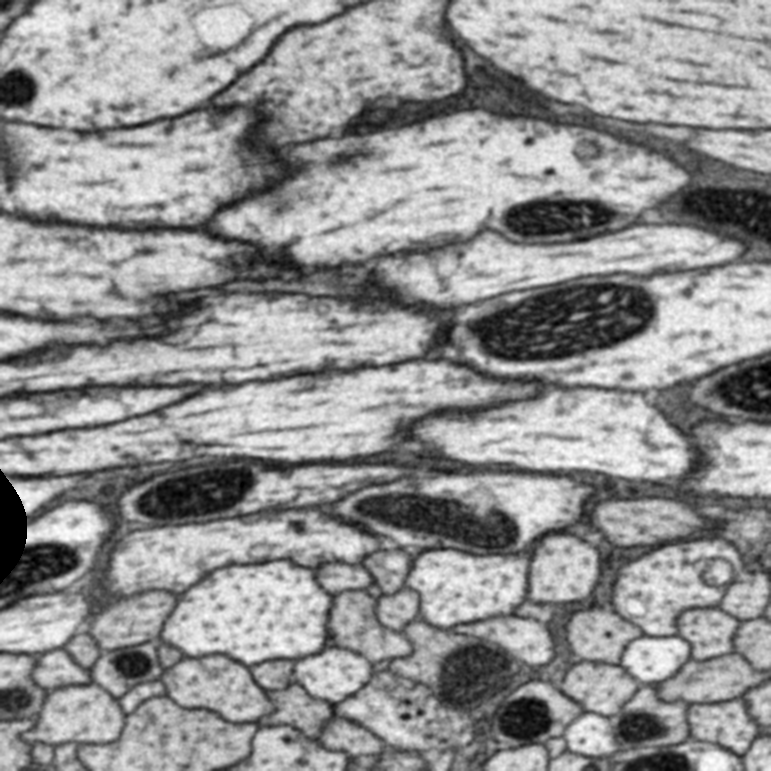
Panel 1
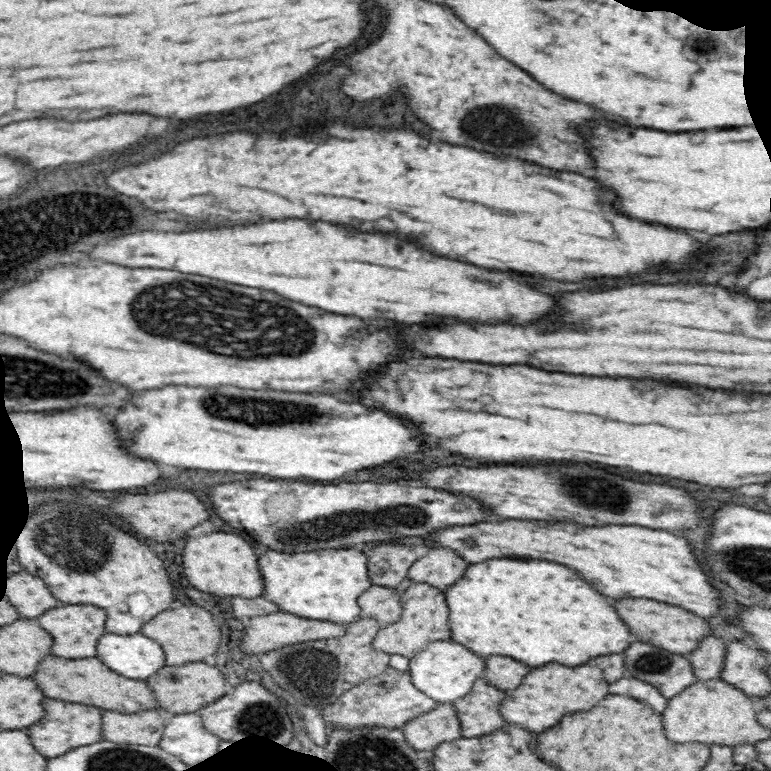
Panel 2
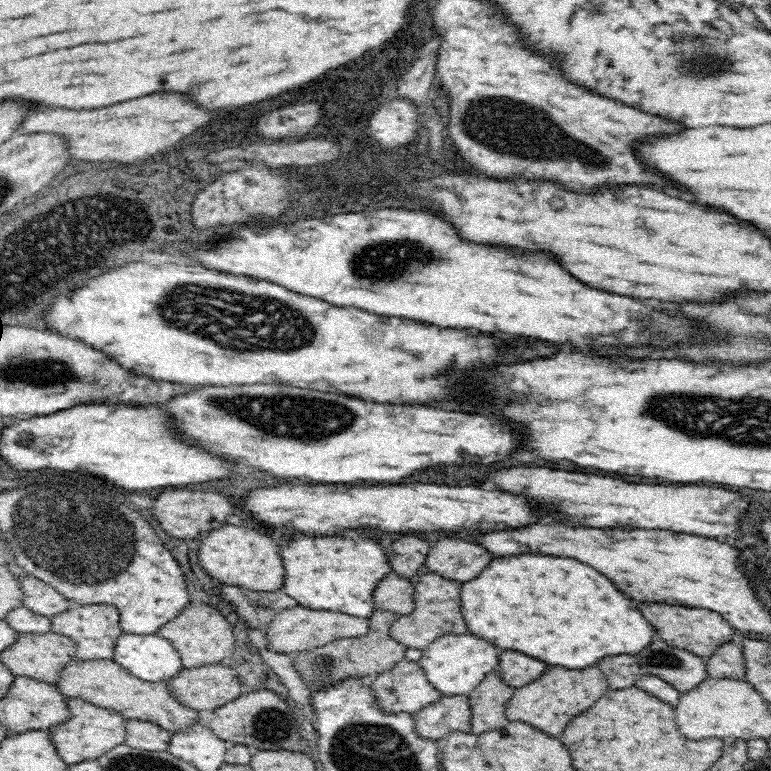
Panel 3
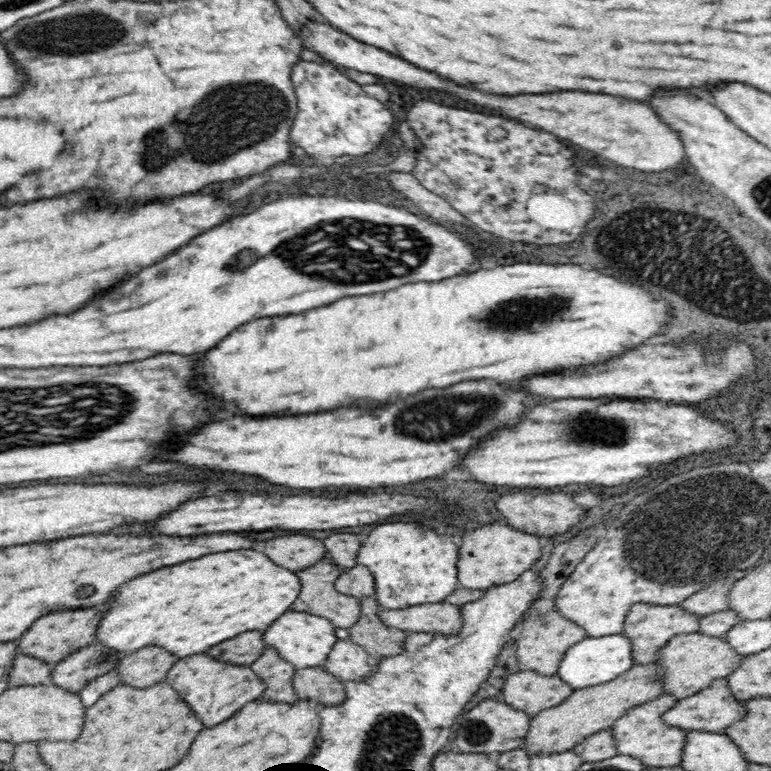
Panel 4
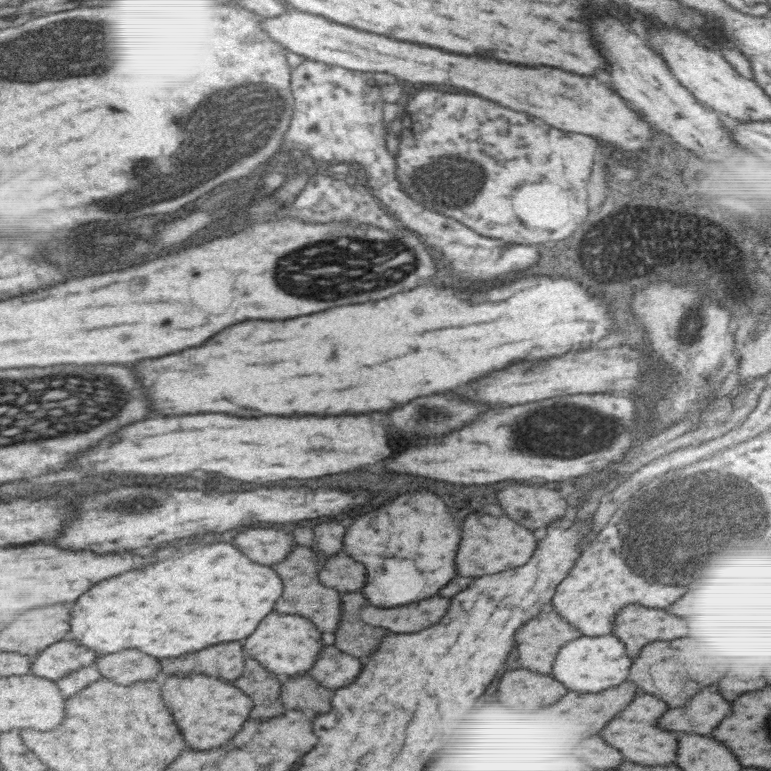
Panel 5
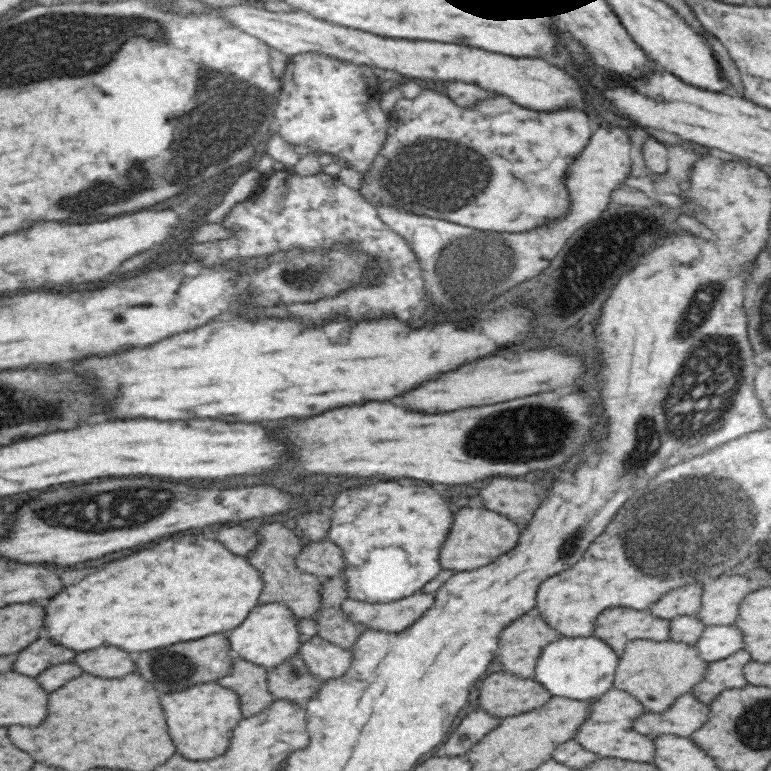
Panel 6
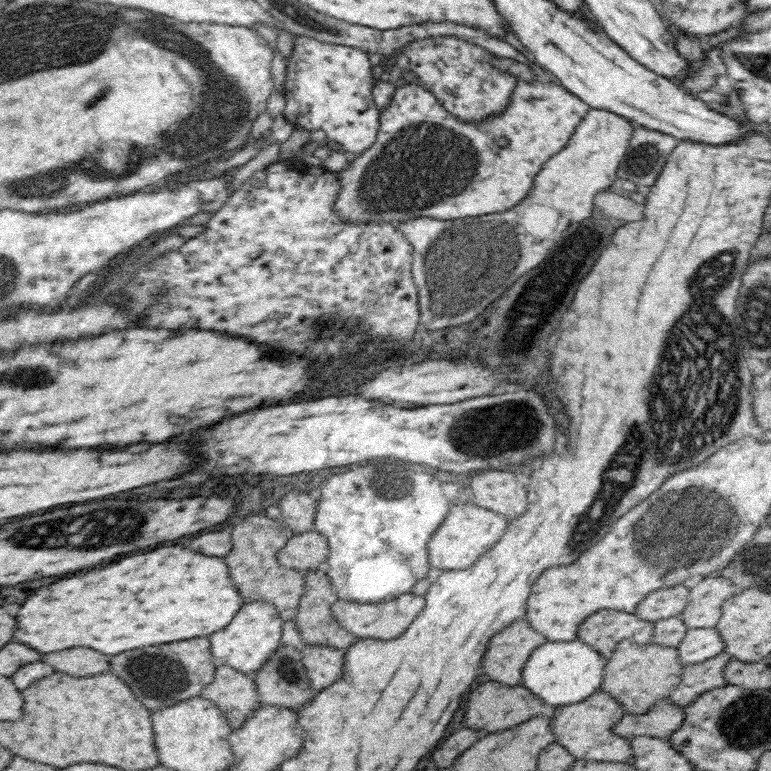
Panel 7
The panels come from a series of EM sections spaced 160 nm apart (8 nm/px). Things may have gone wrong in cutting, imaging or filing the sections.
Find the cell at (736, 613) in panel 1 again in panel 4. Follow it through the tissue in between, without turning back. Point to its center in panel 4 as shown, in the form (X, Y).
(714, 599)

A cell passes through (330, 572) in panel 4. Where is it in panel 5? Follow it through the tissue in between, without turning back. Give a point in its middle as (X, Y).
(305, 595)

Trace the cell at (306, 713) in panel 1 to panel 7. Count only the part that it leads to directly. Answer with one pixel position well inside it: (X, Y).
(234, 692)

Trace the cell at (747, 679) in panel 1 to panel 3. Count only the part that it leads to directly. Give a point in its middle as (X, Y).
(102, 683)

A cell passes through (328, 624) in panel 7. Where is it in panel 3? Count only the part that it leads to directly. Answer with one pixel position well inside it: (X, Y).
(362, 658)

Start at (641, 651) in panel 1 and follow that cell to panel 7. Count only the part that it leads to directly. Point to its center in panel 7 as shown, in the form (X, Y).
(563, 674)

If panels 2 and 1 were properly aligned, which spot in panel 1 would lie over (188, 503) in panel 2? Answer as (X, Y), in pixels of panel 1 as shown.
(577, 503)

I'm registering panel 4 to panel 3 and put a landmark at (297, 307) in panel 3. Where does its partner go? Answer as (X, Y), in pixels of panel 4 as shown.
(474, 299)

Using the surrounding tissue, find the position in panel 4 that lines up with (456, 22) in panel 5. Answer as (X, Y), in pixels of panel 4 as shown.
(448, 34)

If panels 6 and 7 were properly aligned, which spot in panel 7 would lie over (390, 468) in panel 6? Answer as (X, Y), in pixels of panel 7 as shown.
(394, 462)

